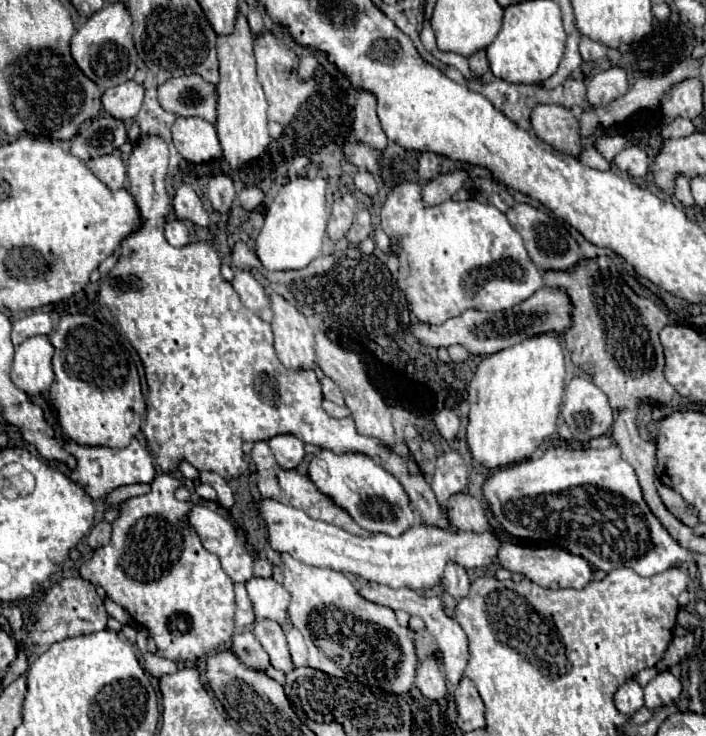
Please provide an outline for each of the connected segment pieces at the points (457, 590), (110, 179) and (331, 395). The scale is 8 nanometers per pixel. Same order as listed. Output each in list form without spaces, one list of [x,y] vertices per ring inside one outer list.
[[[450,563],[450,565],[446,567],[442,585],[444,585],[444,591],[450,593],[454,599],[462,599],[462,597],[468,595],[470,581],[468,581],[466,571],[464,571],[460,565],[452,565],[452,563]]]
[[[104,155],[86,163],[92,173],[112,191],[122,189],[126,183],[126,165],[118,155]]]
[[[322,377],[322,391],[324,391],[324,399],[336,403],[336,405],[344,405],[344,399],[342,399],[342,391],[340,387],[328,379],[328,377]]]

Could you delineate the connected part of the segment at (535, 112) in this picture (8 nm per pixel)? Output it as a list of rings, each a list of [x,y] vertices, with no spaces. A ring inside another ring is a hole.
[[[536,105],[536,109],[532,109],[532,129],[538,139],[546,141],[554,149],[578,157],[582,149],[578,119],[570,109],[562,105]]]

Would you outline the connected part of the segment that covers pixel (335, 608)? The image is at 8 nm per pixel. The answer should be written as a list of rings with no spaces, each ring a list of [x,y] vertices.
[[[282,553],[282,569],[284,569],[284,589],[292,595],[288,615],[290,621],[308,645],[308,667],[324,671],[332,677],[342,677],[348,681],[358,681],[362,685],[376,685],[384,691],[406,693],[414,685],[416,677],[416,649],[412,633],[406,627],[400,627],[396,615],[390,607],[370,603],[358,595],[358,589],[352,581],[334,569],[320,569],[304,565],[292,559],[288,553]]]

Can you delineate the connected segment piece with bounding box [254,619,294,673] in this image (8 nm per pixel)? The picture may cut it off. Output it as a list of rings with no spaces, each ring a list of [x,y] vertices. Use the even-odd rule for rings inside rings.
[[[264,619],[264,621],[256,623],[254,625],[254,635],[260,641],[260,645],[268,651],[270,663],[272,663],[274,669],[280,669],[284,673],[290,673],[294,669],[290,653],[288,653],[284,631],[280,629],[280,625],[276,621]]]

